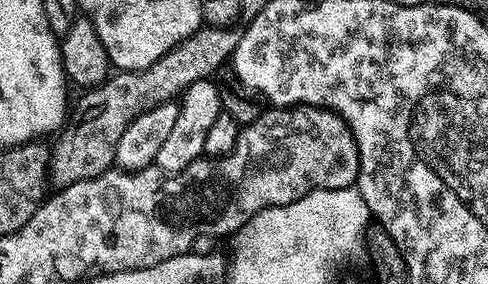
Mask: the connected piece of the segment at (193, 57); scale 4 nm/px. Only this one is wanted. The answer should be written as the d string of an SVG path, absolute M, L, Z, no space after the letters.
M201 26L199 31L192 34L189 39L184 39L170 53L166 53L154 65L150 65L141 71L120 71L113 74L105 83L99 83L96 87L87 88L80 100L75 100L70 111L70 118L65 122L62 130L55 136L56 144L51 144L48 157L48 172L46 183L49 188L59 189L69 187L78 181L86 181L90 177L98 177L104 171L109 170L115 164L118 153L118 141L122 133L126 133L126 125L130 125L132 119L137 119L142 113L154 109L163 103L171 103L177 97L184 94L185 89L194 85L194 81L212 79L215 71L220 66L227 64L232 58L234 49L238 45L241 32L236 29L222 27Z

